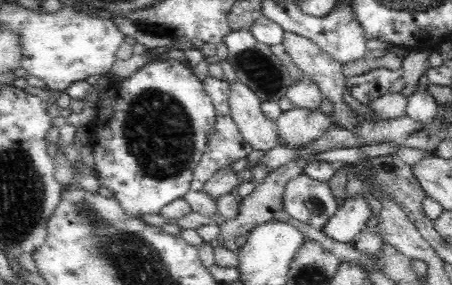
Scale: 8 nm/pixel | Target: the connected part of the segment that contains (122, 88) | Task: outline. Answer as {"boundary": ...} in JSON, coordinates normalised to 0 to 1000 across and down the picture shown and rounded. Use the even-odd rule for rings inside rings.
{"boundary":[[[389,207],[332,214],[281,274],[246,288],[235,312],[217,404],[190,446],[219,642],[252,677],[279,751],[310,768],[323,751],[352,751],[369,716],[418,674],[429,589],[456,530],[478,432],[471,358],[418,225]]]}

